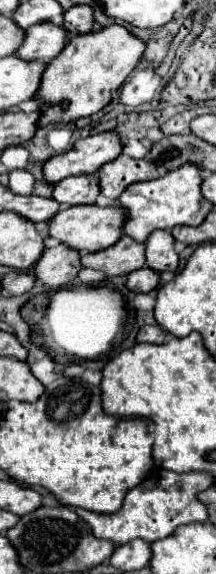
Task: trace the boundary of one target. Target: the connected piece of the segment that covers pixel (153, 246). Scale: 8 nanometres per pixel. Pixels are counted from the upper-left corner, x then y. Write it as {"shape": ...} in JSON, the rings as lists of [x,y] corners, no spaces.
{"shape":[[[155,230],[145,242],[147,246],[147,266],[165,272],[165,270],[177,270],[179,256],[175,252],[175,238],[171,232]]]}

